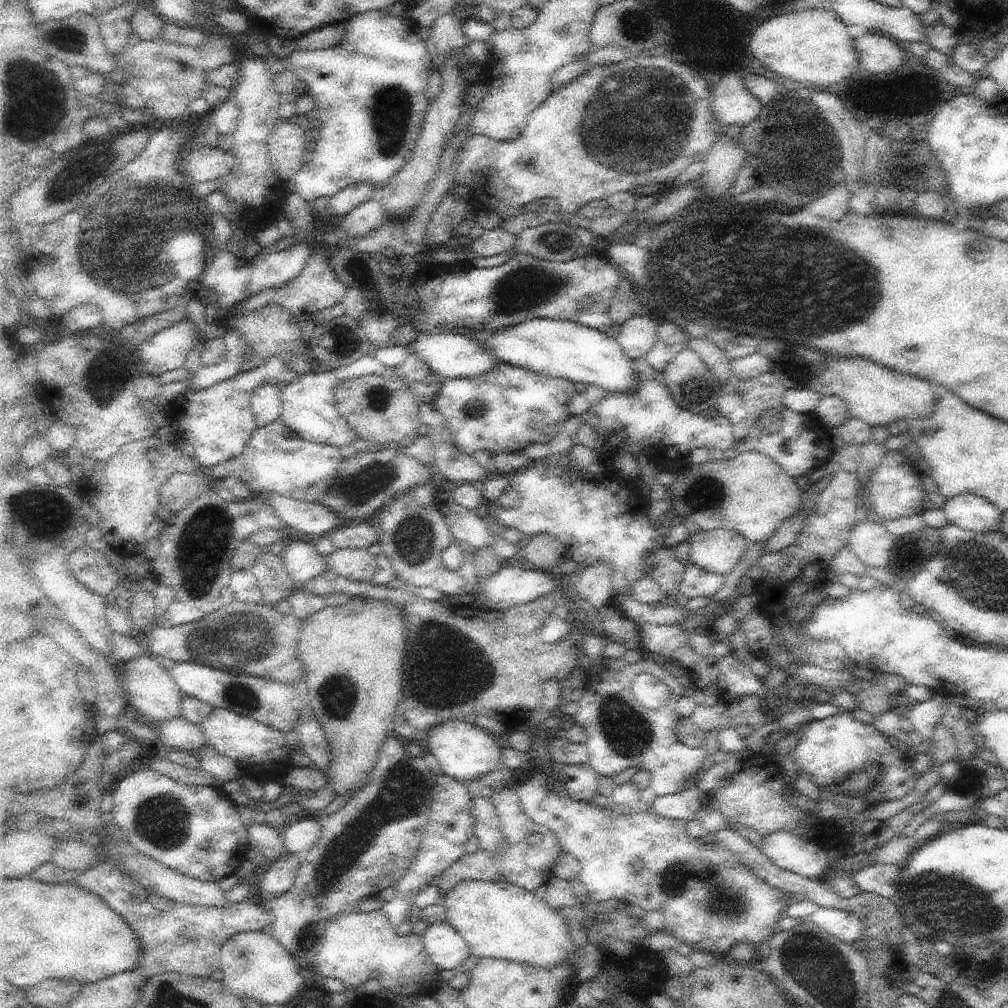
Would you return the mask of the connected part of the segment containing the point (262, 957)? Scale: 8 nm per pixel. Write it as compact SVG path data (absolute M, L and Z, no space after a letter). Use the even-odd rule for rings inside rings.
M244 931L231 936L221 950L221 970L223 983L238 998L252 998L261 1004L277 1004L284 1007L304 987L304 974L292 955L272 936L269 931Z

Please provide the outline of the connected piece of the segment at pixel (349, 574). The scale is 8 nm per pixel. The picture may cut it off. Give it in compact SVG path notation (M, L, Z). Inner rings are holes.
M336 549L326 561L336 574L363 583L377 571L377 557L368 549Z

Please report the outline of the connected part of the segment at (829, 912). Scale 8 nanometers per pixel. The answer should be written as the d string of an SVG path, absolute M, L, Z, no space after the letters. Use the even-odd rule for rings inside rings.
M820 907L810 918L822 930L848 944L859 940L863 933L862 921L850 911Z

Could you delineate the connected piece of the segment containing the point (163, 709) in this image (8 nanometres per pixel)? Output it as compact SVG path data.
M151 653L126 661L118 676L129 698L129 706L138 710L141 718L155 724L181 715L183 694L180 687L172 680L169 671L162 667Z

